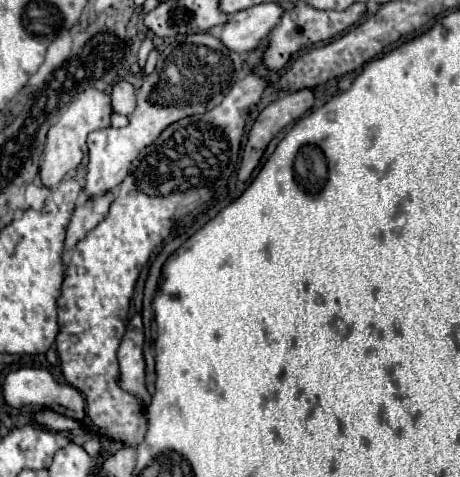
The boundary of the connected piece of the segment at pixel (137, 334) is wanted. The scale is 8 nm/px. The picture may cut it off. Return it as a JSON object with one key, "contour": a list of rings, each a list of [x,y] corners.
{"contour":[[[137,313],[128,326],[126,336],[122,338],[120,350],[118,350],[118,360],[120,360],[120,386],[138,396],[144,406],[150,404],[150,394],[144,386],[144,356],[142,356],[142,348],[144,348],[144,332],[142,316]]]}

